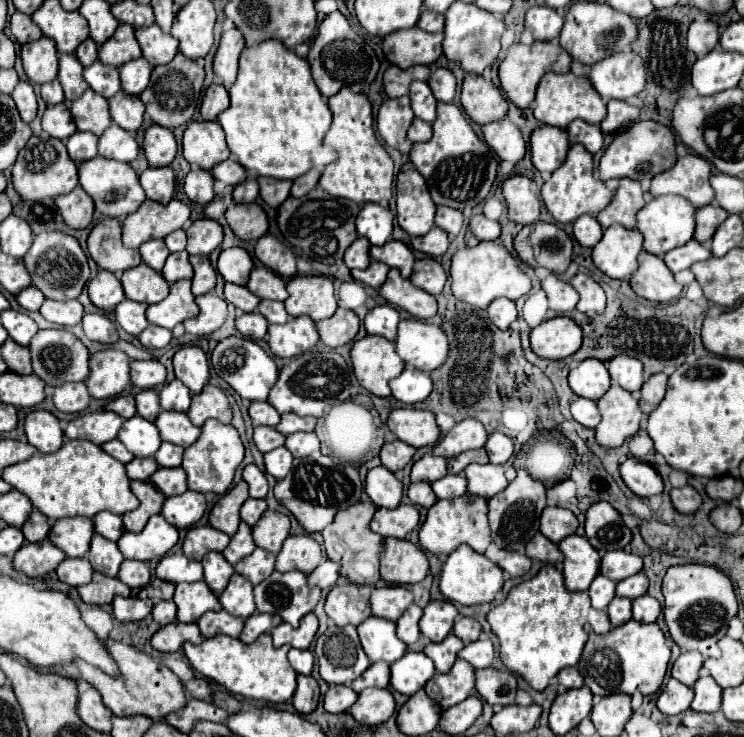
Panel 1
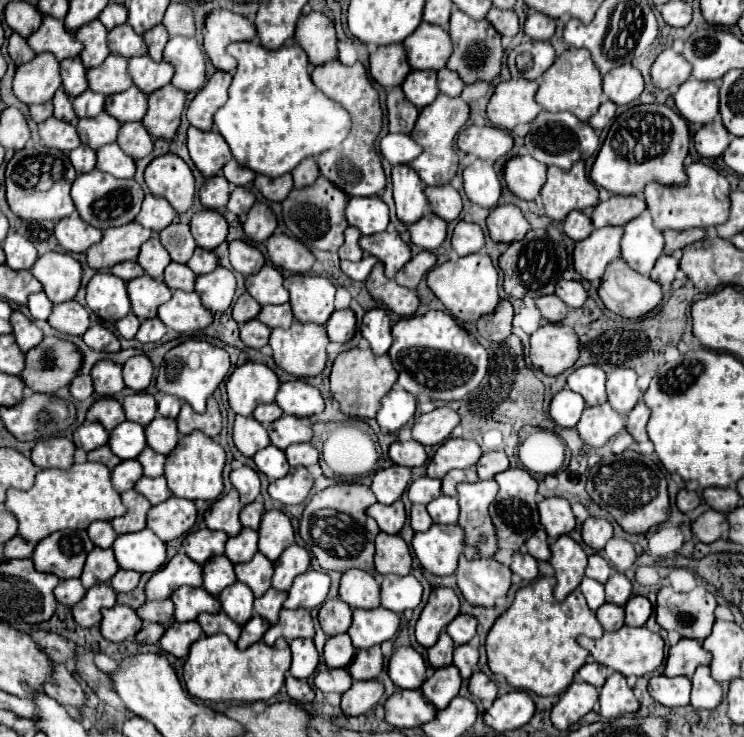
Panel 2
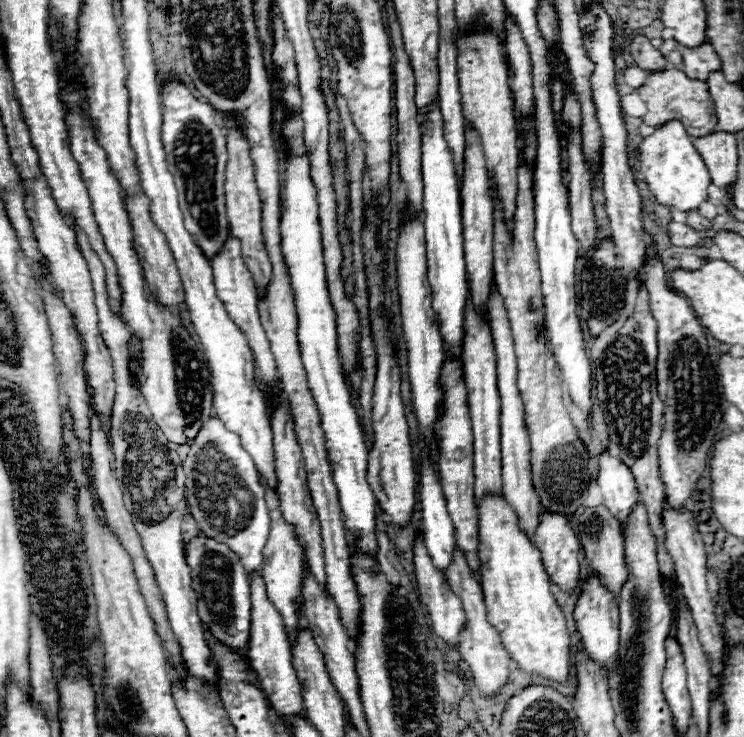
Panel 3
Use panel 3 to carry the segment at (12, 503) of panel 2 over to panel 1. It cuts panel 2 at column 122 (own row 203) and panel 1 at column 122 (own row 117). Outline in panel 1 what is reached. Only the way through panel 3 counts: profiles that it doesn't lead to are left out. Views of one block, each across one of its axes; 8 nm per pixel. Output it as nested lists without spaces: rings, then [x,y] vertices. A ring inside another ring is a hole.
[[[68,440],[58,452],[36,452],[28,462],[18,462],[4,468],[2,478],[22,494],[26,494],[34,508],[46,514],[50,520],[66,516],[88,516],[102,510],[114,514],[126,514],[138,506],[138,498],[130,490],[130,480],[122,462],[116,462],[100,446],[88,440]]]

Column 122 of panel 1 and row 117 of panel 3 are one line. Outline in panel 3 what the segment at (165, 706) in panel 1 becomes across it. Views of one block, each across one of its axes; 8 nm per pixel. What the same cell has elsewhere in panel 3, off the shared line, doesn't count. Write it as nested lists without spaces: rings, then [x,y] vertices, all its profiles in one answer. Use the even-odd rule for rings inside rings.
[[[670,68],[666,72],[648,74],[646,84],[642,88],[638,88],[638,94],[646,102],[646,108],[648,108],[648,112],[644,116],[644,124],[648,124],[648,126],[662,126],[670,120],[680,120],[684,124],[684,128],[688,130],[688,134],[694,138],[708,136],[716,130],[714,102],[708,94],[706,82],[690,80],[682,70]]]

